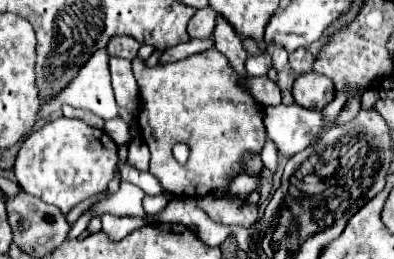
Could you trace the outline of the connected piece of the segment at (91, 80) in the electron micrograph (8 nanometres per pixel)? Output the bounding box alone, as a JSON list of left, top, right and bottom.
[36,48,118,122]

